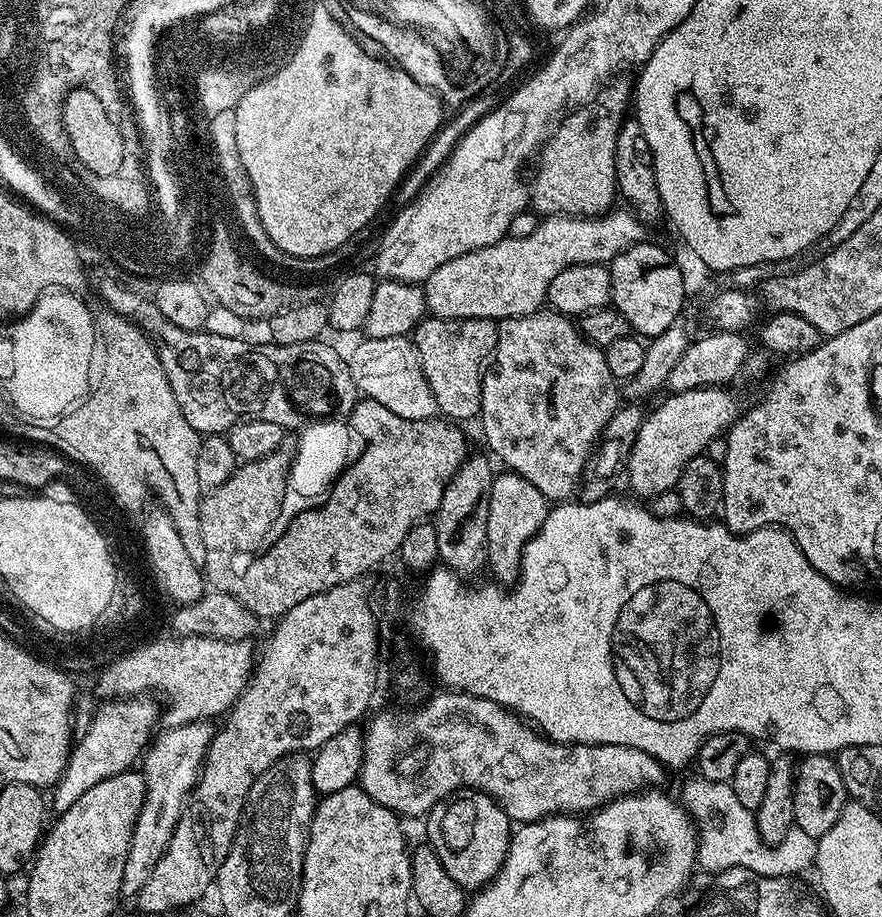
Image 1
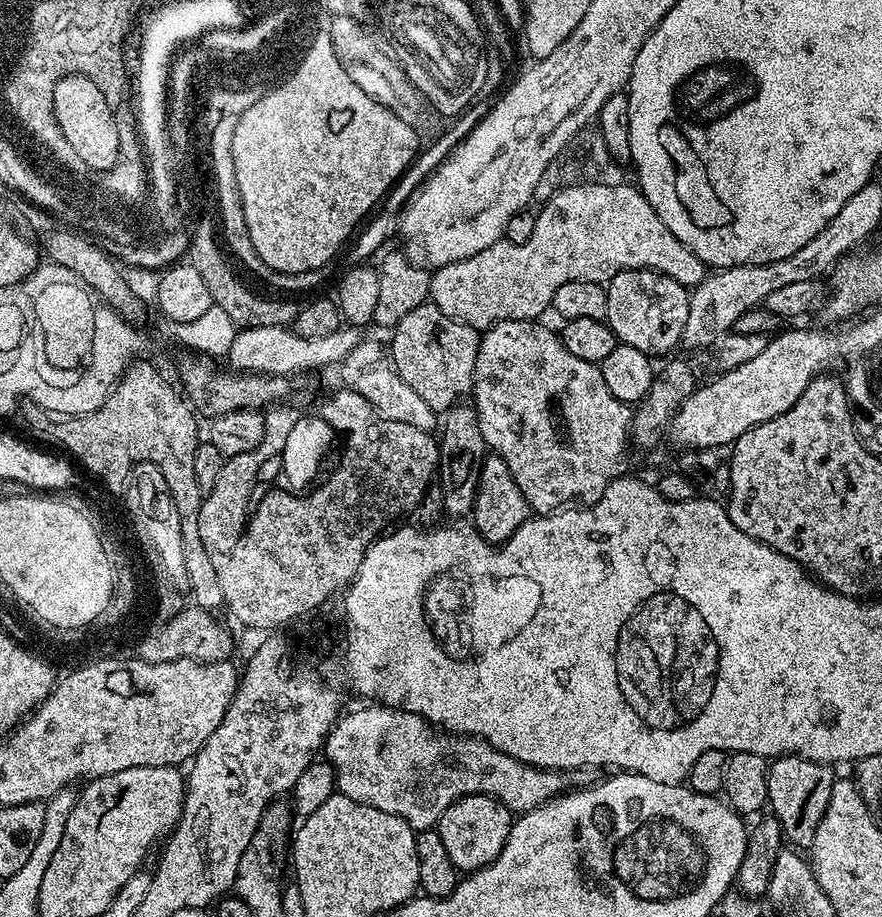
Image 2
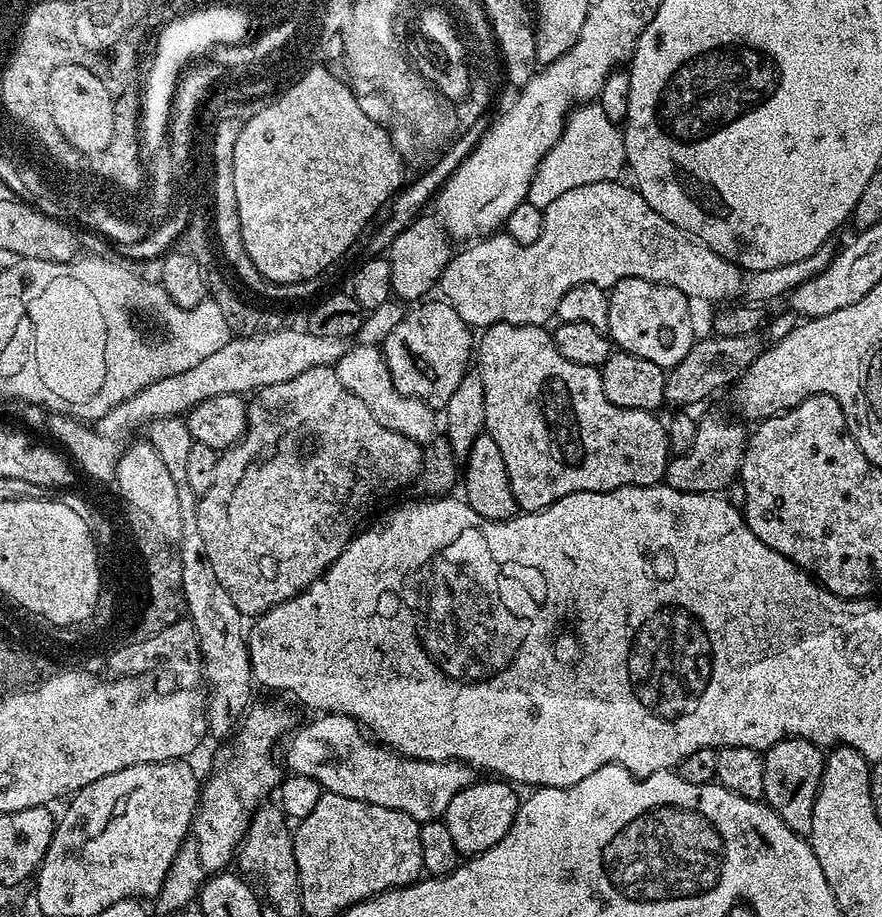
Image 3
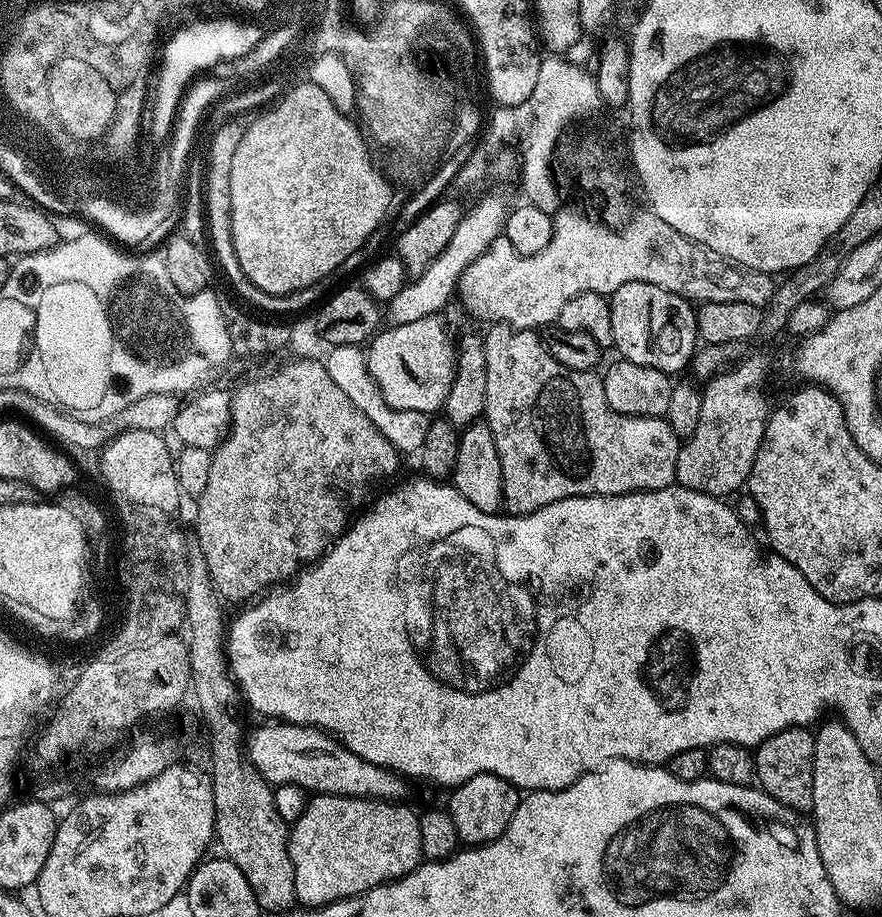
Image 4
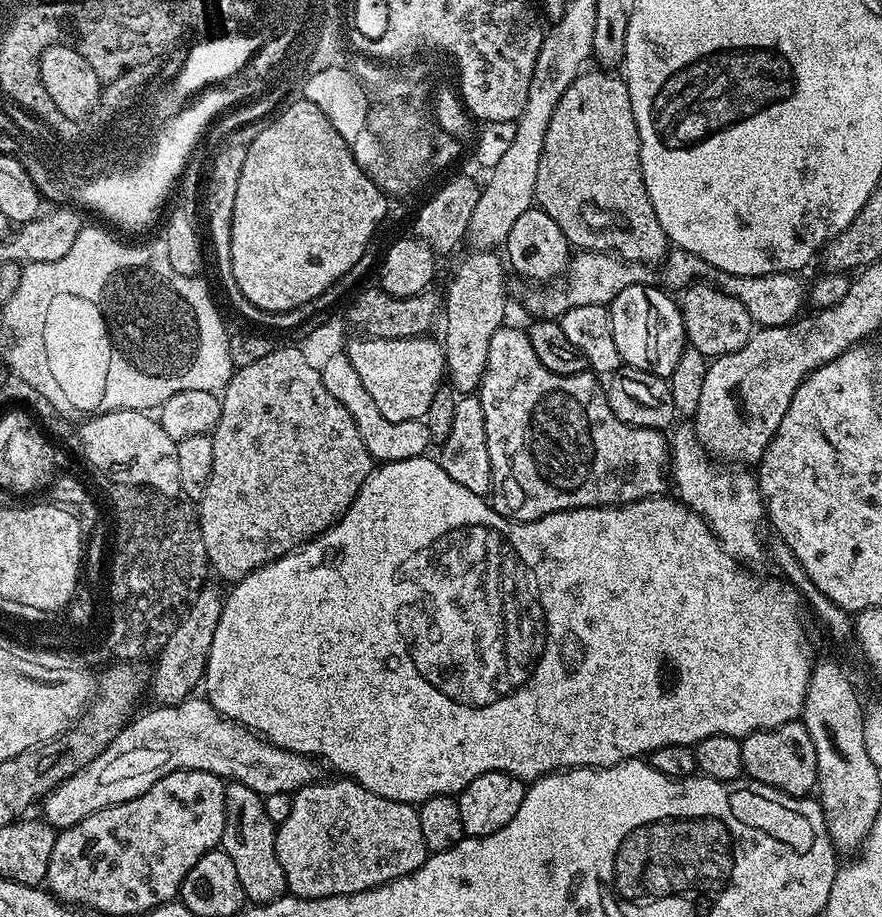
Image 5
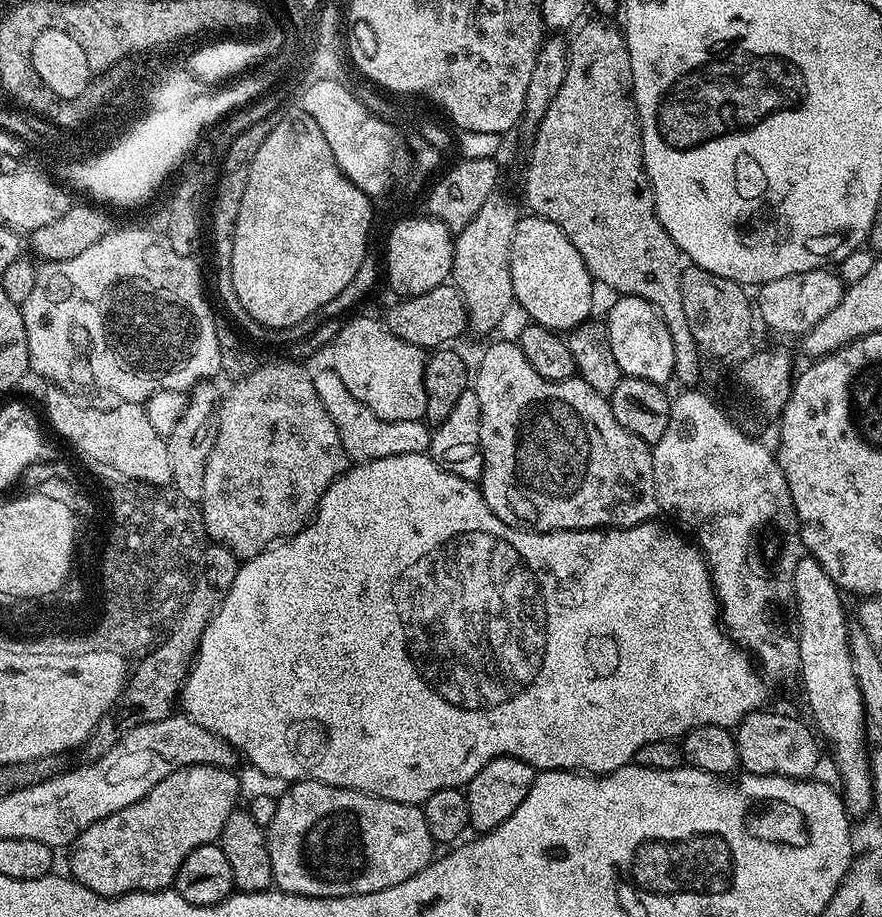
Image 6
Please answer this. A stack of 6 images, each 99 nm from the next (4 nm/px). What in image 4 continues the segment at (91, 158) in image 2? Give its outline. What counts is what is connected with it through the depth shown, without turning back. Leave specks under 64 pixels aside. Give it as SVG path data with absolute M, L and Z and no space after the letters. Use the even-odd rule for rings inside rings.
M62 58L49 71L48 90L54 114L70 135L100 140L109 131L115 118L118 92L98 74L98 70L94 70L94 66L86 66L79 58Z

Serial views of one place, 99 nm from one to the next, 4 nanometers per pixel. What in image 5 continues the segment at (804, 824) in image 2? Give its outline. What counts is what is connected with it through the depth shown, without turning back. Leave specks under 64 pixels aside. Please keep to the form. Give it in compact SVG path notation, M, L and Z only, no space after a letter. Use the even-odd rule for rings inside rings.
M799 719L786 722L782 726L752 732L740 740L740 745L742 746L742 762L747 779L757 780L766 786L774 786L777 792L785 792L792 797L807 796L817 787L818 754L814 754L814 738L810 738L806 726Z

